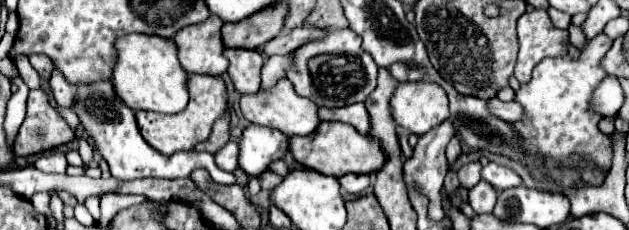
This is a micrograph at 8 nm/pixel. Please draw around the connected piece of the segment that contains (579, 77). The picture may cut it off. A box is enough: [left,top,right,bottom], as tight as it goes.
[510,33,612,187]

